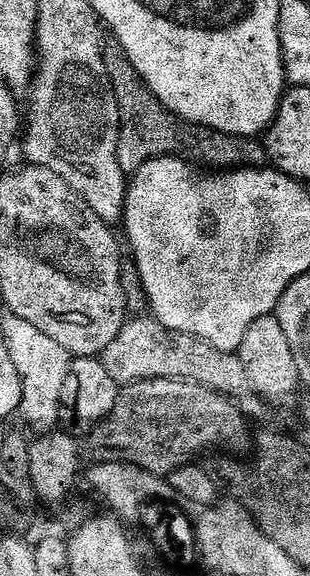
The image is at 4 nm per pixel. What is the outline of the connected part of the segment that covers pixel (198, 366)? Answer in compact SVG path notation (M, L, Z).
M134 317L123 323L120 333L116 333L116 341L112 341L112 345L108 345L108 349L102 351L100 358L112 381L119 385L143 383L149 379L183 379L185 383L199 383L208 389L219 391L221 395L227 395L229 399L237 402L242 408L243 415L247 417L260 414L262 407L264 408L262 396L255 393L246 382L246 370L235 352L221 351L194 335L168 329L160 320L153 317Z

